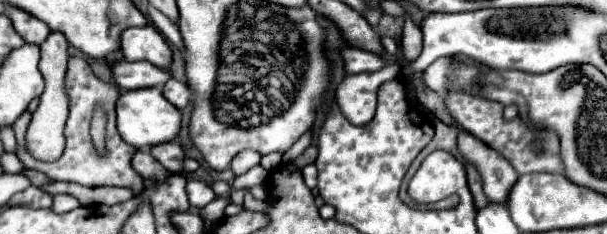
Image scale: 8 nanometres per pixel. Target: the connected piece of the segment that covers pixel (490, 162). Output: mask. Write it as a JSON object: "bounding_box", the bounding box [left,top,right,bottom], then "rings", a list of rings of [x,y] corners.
{"bounding_box":[457,129,517,203],"rings":[[[463,129],[459,131],[457,147],[459,153],[475,169],[479,169],[487,199],[493,203],[505,203],[505,193],[509,193],[517,181],[517,171],[509,165],[509,161],[505,161],[505,157],[501,157],[495,149],[489,149],[483,141]]]}

